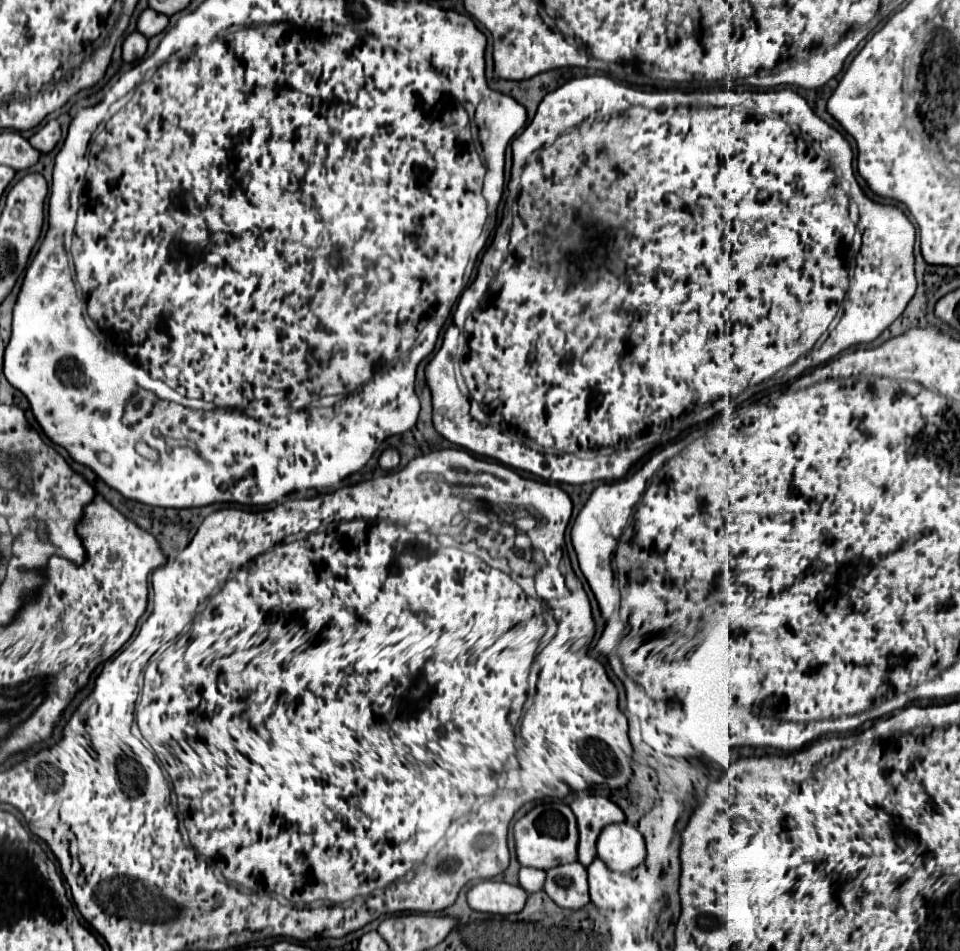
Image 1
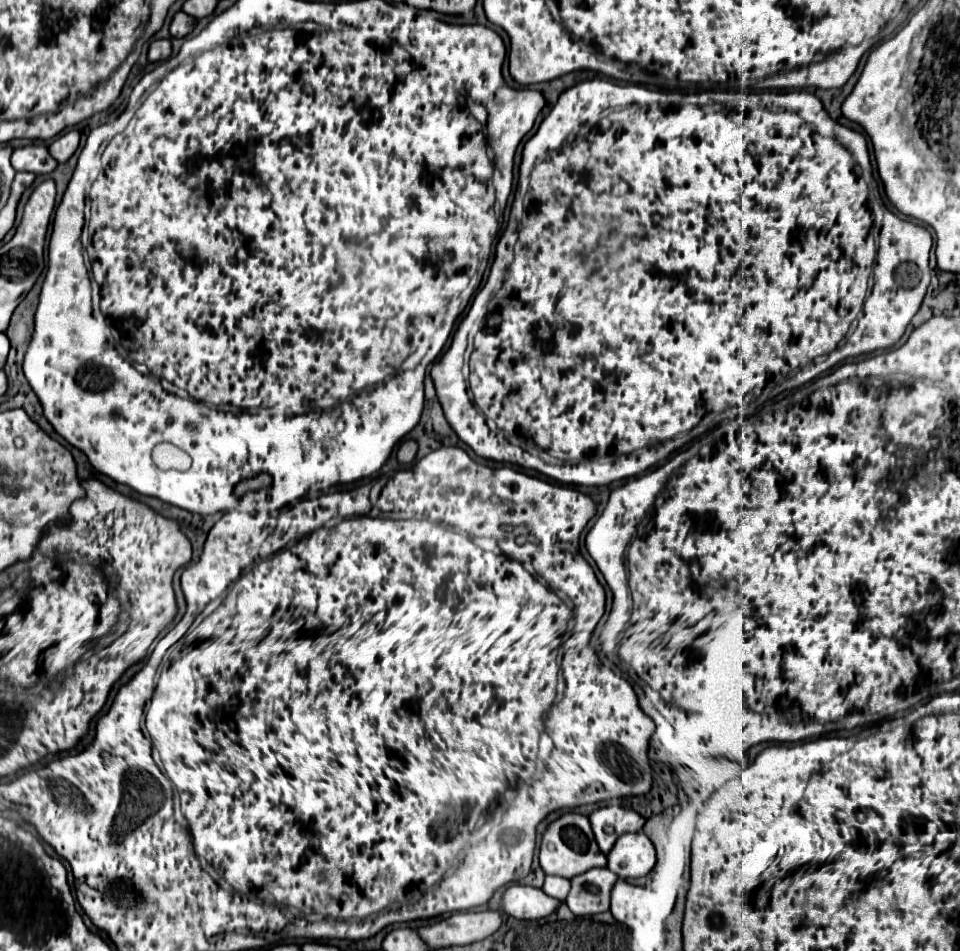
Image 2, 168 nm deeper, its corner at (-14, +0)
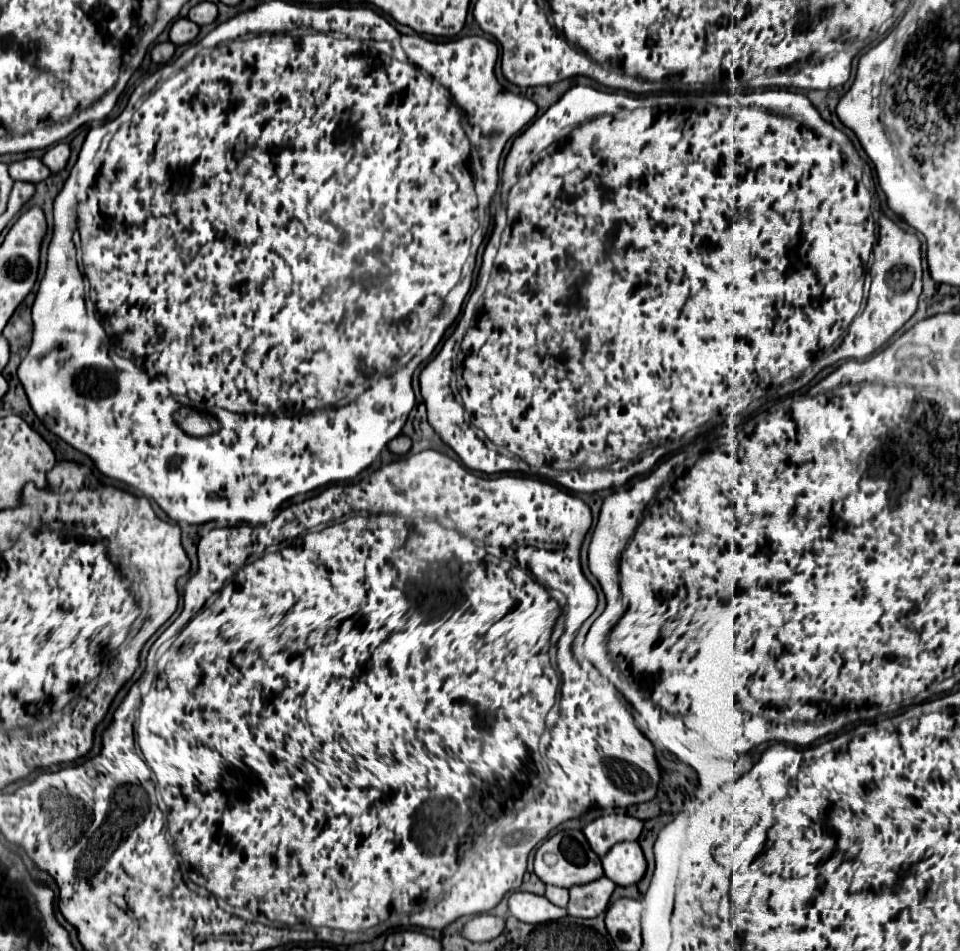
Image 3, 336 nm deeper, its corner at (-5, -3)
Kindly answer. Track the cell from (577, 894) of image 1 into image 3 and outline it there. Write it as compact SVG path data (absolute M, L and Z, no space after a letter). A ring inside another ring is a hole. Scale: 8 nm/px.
M601 876L593 882L587 882L587 884L571 886L567 914L577 916L577 918L599 916L607 908L613 890L615 890L615 882L611 882L607 876Z

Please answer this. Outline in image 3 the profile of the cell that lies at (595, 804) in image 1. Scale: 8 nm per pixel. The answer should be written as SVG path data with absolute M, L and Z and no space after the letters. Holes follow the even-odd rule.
M605 814L595 818L583 828L591 850L603 856L613 844L623 840L637 840L643 830L643 822L627 814Z

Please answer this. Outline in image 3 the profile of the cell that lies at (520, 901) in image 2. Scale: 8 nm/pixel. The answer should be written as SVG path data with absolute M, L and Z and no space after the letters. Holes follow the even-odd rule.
M513 892L509 896L509 914L527 924L541 924L563 918L567 912L551 904L545 896L529 894L529 892Z

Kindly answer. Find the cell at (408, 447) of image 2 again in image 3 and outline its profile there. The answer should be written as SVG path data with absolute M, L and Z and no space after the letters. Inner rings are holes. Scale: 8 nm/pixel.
M397 436L397 438L393 438L389 444L387 444L387 448L393 452L393 454L407 454L409 452L409 448L411 448L411 440L407 438L407 436Z

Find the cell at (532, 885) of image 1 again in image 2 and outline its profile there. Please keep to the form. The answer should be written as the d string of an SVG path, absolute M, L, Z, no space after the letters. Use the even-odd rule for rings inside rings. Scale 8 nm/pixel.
M548 875L546 881L544 881L544 887L542 887L550 897L558 899L558 901L564 901L570 893L570 881L564 879L564 877L552 877Z

